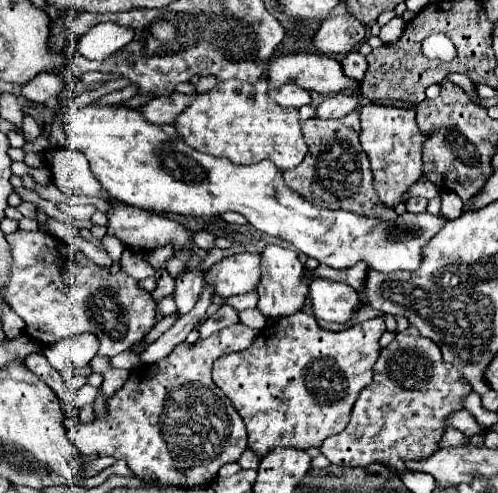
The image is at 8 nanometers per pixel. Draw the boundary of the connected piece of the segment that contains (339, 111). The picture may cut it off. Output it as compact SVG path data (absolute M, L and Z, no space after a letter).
M334 94L324 98L324 102L316 108L316 118L340 118L346 116L348 112L356 110L358 98L348 96L348 94Z

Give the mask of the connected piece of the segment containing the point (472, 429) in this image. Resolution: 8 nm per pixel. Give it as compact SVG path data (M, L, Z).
M466 408L450 414L450 416L446 418L446 426L452 426L452 428L456 428L456 430L468 434L468 436L482 434L482 426L474 420L474 416L472 416Z

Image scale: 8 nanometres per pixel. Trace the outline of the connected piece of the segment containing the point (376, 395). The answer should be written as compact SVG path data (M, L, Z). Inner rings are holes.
M410 326L404 332L398 332L396 338L386 348L382 348L380 358L374 366L374 380L370 386L366 386L360 392L360 398L352 408L352 418L348 426L340 434L326 438L320 450L332 464L338 464L338 466L366 468L372 462L380 462L380 464L392 466L398 474L406 474L411 472L406 468L407 461L427 459L439 449L440 436L444 430L444 418L452 410L462 408L462 398L468 392L470 392L470 386L466 382L462 384L460 374L444 366L440 348L432 340L420 336L414 326Z

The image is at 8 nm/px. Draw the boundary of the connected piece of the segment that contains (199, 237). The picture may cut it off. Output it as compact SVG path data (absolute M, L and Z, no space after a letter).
M196 232L194 234L194 242L198 248L204 248L204 250L210 250L214 248L214 242L216 242L216 236L210 234L210 232Z

